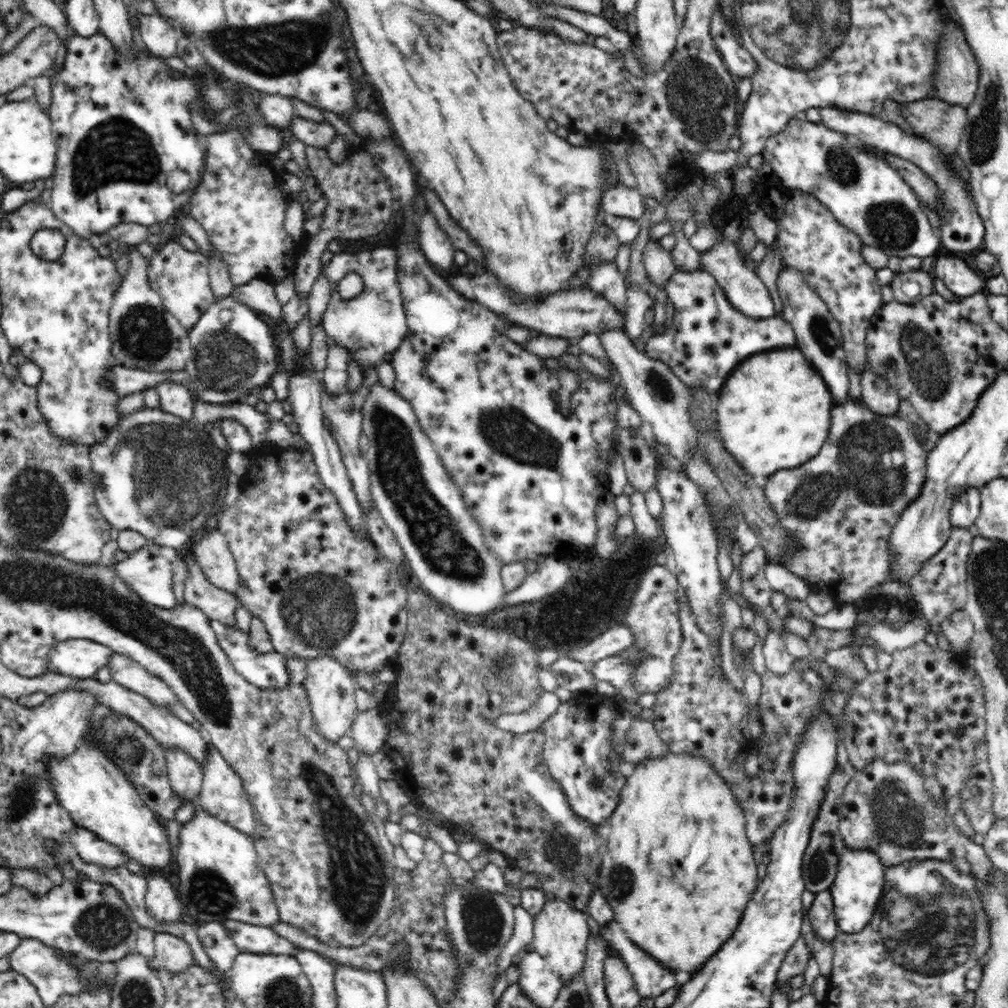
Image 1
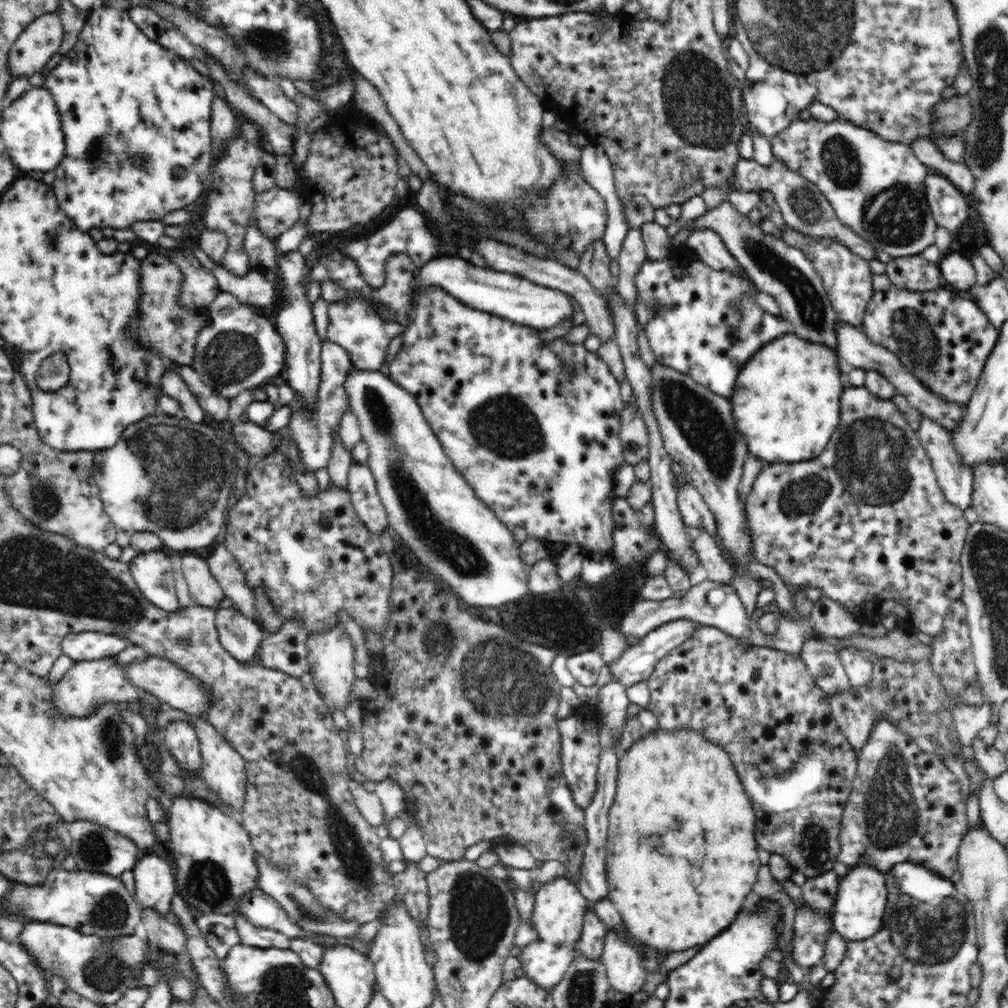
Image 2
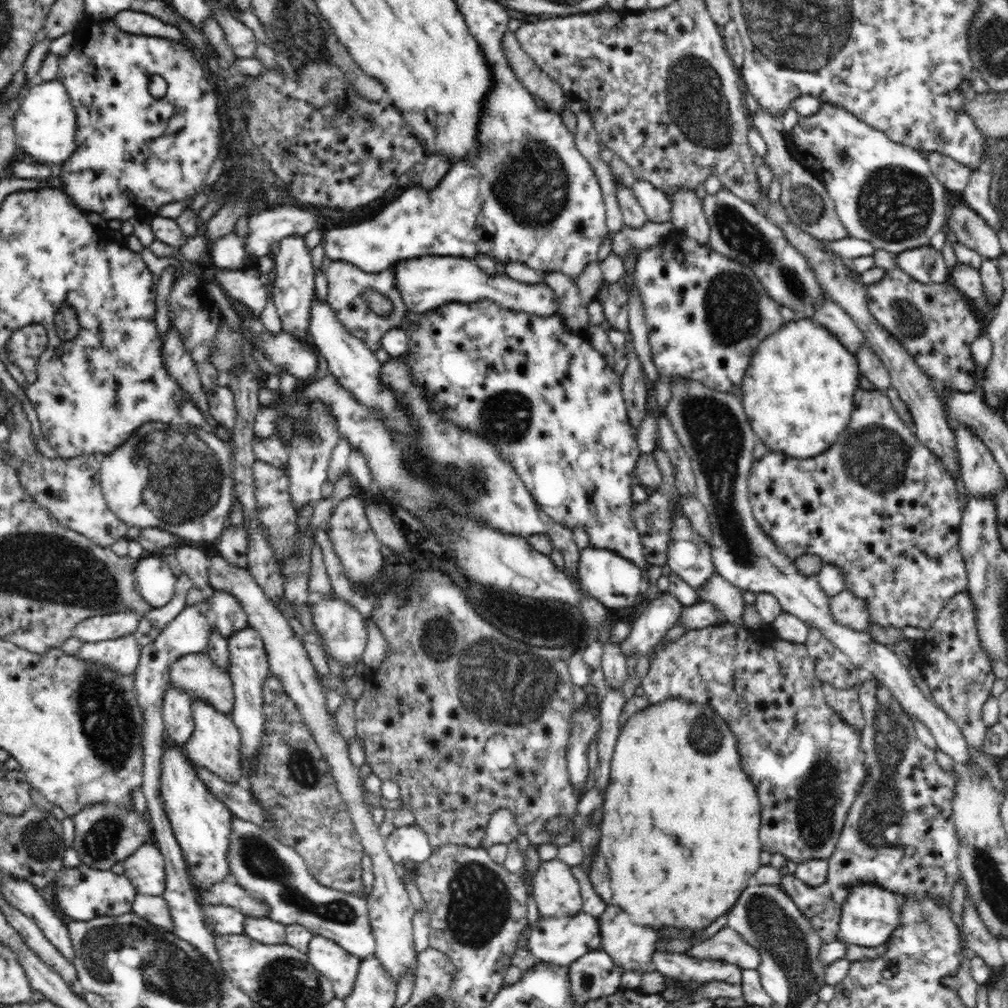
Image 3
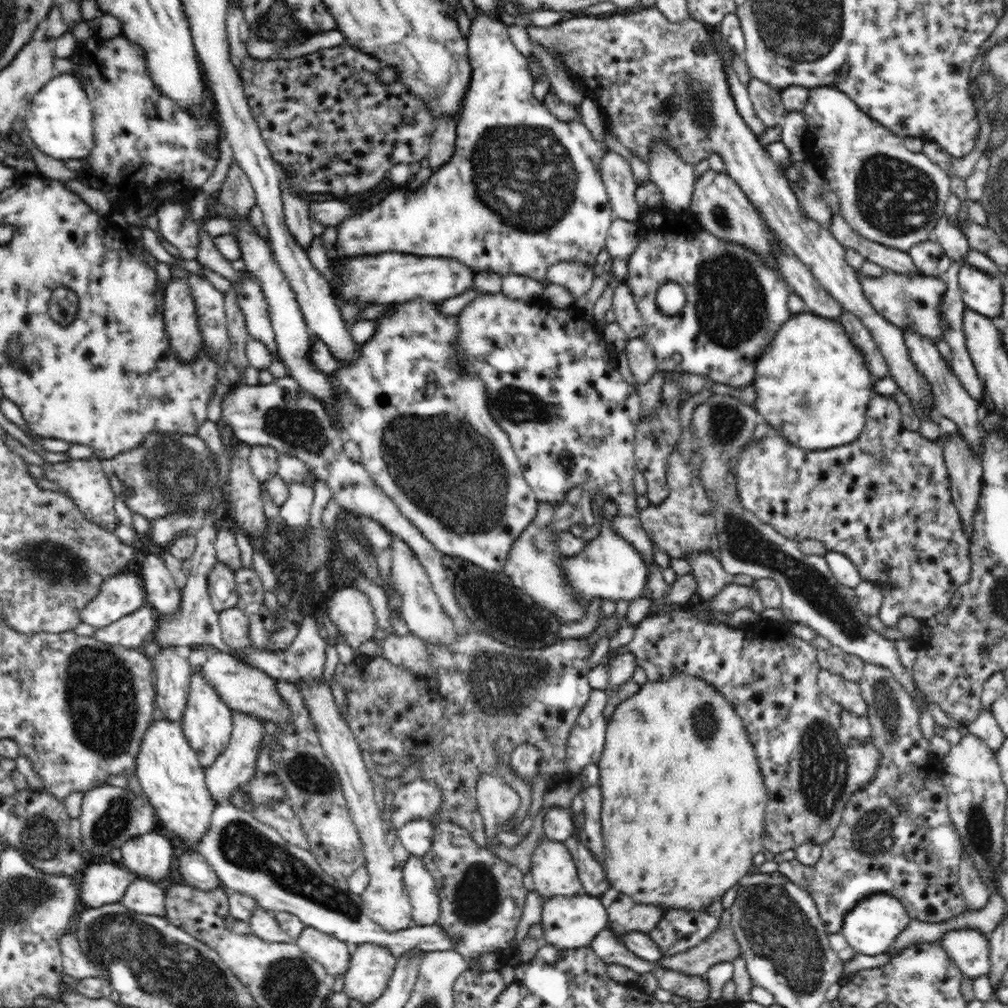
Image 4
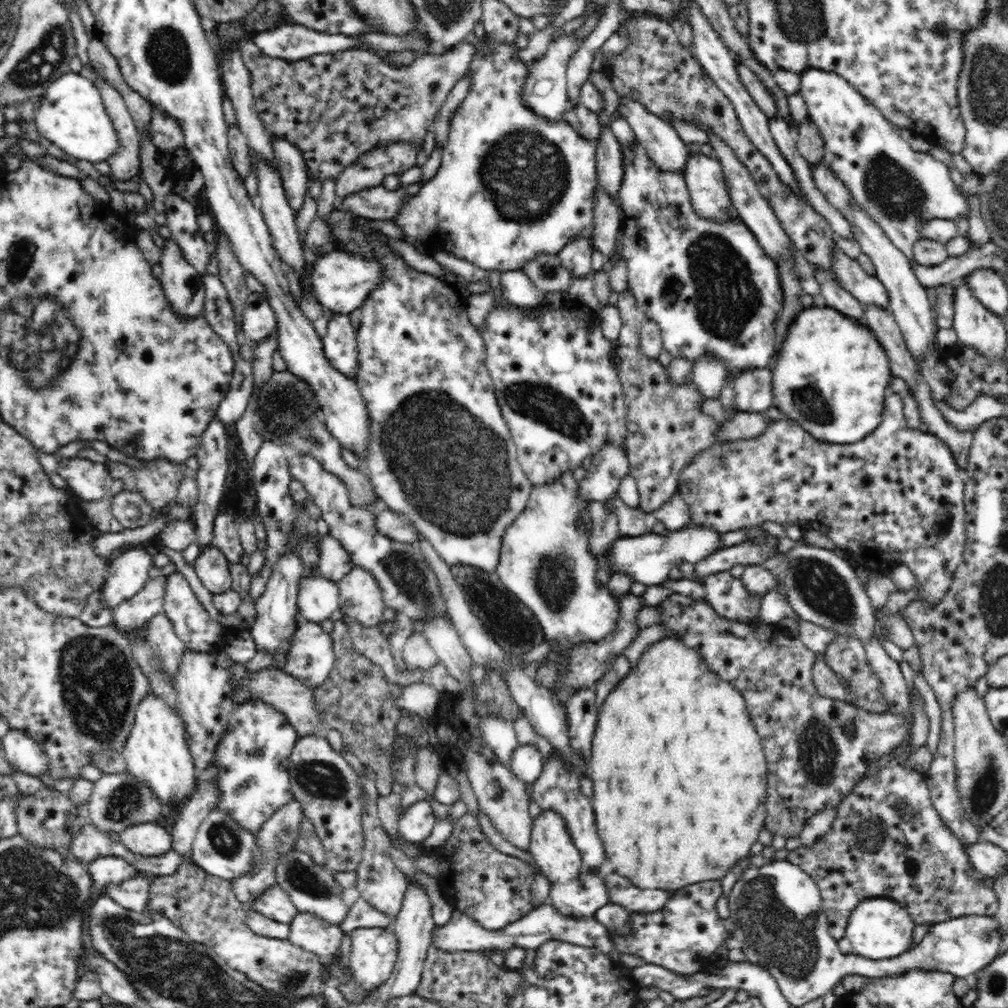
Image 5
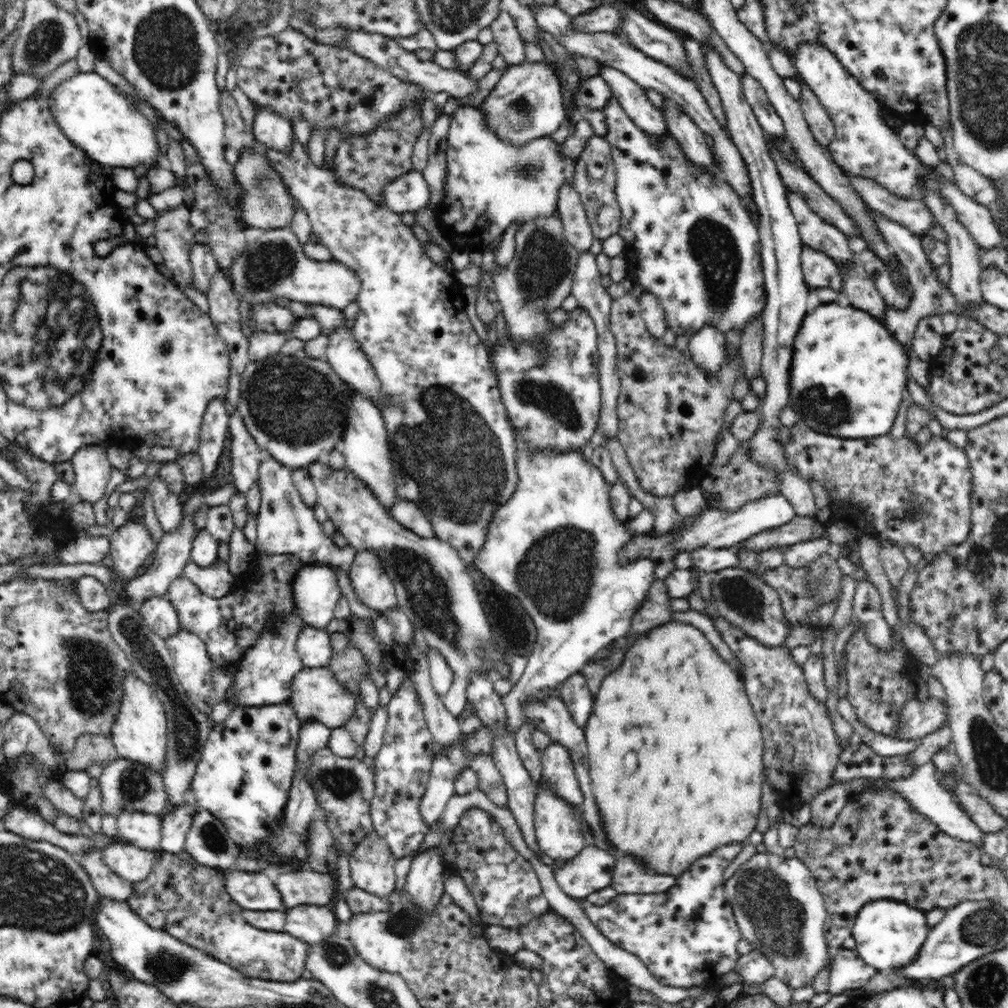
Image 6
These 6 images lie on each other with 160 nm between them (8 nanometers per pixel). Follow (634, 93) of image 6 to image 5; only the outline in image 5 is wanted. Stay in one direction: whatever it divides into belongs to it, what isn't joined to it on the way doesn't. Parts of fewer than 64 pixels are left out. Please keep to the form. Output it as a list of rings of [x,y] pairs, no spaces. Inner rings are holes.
[[[620,97],[619,102],[618,112],[626,120],[627,125],[632,127],[635,138],[649,155],[654,166],[662,172],[685,172],[689,154],[688,146],[680,139],[671,123],[648,112],[643,104],[635,100]]]

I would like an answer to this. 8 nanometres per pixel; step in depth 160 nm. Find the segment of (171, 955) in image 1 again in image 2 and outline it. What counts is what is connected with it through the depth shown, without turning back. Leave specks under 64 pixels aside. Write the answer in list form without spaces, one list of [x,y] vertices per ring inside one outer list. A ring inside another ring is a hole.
[[[142,906],[142,920],[147,938],[154,948],[166,954],[186,951],[186,935],[178,924],[170,921],[166,914]]]

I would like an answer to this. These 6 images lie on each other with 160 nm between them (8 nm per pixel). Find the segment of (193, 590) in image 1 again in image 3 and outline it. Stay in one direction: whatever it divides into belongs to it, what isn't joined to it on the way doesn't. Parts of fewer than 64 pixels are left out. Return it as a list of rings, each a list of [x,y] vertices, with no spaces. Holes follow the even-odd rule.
[[[184,544],[176,550],[175,556],[182,572],[192,579],[192,584],[196,588],[204,590],[210,586],[209,568],[211,560],[206,557],[204,551]]]

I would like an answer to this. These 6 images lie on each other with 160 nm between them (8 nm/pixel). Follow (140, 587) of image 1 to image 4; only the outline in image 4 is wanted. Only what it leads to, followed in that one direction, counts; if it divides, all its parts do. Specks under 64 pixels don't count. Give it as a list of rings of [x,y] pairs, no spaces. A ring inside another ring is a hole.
[[[154,554],[146,555],[144,562],[137,567],[137,570],[142,578],[143,587],[145,588],[146,603],[154,608],[158,616],[175,613],[179,609],[182,590],[178,588],[172,574],[168,571],[163,556]]]

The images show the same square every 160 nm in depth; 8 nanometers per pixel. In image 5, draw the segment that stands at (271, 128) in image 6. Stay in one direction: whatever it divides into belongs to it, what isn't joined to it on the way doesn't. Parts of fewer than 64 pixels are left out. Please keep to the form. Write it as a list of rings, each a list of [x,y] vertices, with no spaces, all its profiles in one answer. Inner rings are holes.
[[[272,136],[271,143],[275,154],[275,168],[282,177],[287,199],[294,212],[298,212],[306,198],[307,173],[302,153],[285,138]]]

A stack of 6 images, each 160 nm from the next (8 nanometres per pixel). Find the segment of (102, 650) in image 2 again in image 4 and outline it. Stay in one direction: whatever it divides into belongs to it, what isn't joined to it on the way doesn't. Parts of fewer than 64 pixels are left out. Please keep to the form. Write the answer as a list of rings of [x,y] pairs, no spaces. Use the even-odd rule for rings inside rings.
[[[133,566],[116,576],[110,576],[102,584],[100,592],[82,610],[80,620],[98,631],[122,616],[136,612],[145,603],[143,581],[136,566]]]

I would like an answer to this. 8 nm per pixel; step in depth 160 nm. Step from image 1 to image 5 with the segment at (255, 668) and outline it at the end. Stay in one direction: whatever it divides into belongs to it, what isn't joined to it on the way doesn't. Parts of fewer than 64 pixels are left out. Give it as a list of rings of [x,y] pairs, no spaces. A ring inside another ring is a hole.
[[[211,545],[202,550],[192,562],[196,574],[210,594],[220,594],[230,590],[232,573],[229,560],[220,552],[219,548]]]

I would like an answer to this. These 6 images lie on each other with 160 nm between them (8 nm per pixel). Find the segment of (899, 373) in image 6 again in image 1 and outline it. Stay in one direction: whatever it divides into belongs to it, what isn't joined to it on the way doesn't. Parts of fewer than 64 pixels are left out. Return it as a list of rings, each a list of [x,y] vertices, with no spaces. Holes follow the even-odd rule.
[[[795,346],[770,349],[742,361],[728,376],[718,393],[717,432],[725,449],[750,476],[769,477],[782,469],[796,468],[813,459],[828,438],[831,410],[835,404],[824,379]]]

